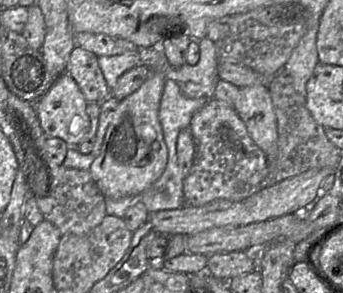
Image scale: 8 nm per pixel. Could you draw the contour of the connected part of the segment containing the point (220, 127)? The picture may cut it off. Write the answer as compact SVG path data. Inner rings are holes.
M214 98L209 99L205 106L194 114L190 129L195 153L193 164L183 183L187 203L191 206L204 206L217 200L241 201L265 187L266 156L250 137L244 123L232 106Z

